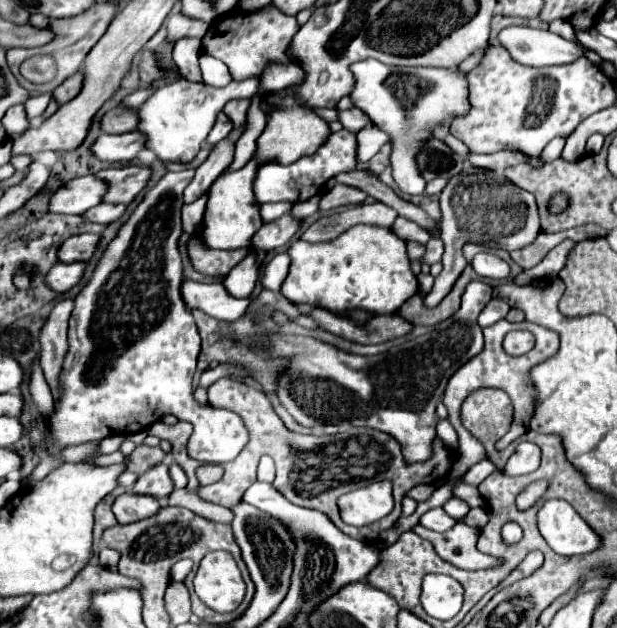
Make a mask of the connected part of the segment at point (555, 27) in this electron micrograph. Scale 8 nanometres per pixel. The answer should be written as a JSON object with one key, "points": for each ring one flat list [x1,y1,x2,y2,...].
{"points":[[555,19,551,25,549,25,549,31,553,31,553,33,557,33,557,35,561,35,563,39,569,39,569,41,575,41,581,49,585,49,579,41,577,41,577,37,575,37,575,29,567,23,567,21,563,21,563,19]]}

